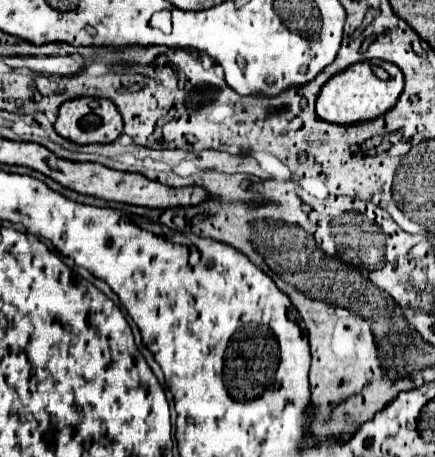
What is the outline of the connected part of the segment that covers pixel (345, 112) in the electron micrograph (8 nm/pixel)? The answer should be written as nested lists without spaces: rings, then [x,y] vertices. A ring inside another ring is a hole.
[[[375,60],[373,64],[371,64],[371,62],[359,62],[357,66],[351,66],[349,70],[343,70],[343,72],[339,72],[339,74],[335,74],[335,76],[333,76],[333,78],[331,78],[331,80],[329,80],[329,82],[327,82],[325,86],[323,86],[323,90],[321,90],[321,94],[319,94],[319,98],[317,98],[317,114],[319,114],[319,118],[321,118],[321,120],[325,120],[325,122],[331,122],[331,124],[341,124],[341,126],[349,126],[349,124],[357,124],[357,122],[367,122],[367,120],[375,120],[375,118],[379,118],[379,116],[383,116],[383,114],[387,114],[389,110],[393,110],[393,108],[395,108],[395,104],[397,104],[397,100],[399,100],[399,96],[401,96],[401,92],[403,92],[403,74],[401,74],[401,70],[399,70],[399,68],[395,66],[395,64],[389,64],[389,62],[383,62],[383,60],[381,60],[381,62],[377,62],[377,60]],[[373,64],[379,64],[381,68],[385,68],[385,72],[389,74],[389,80],[387,80],[387,82],[383,82],[383,80],[379,80],[379,78],[375,76],[375,72],[373,72]]]

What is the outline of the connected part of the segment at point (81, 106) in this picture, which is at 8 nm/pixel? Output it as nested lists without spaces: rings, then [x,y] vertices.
[[[75,98],[73,102],[61,104],[57,112],[55,132],[75,144],[109,144],[121,136],[123,122],[113,102],[105,102],[103,98]]]

